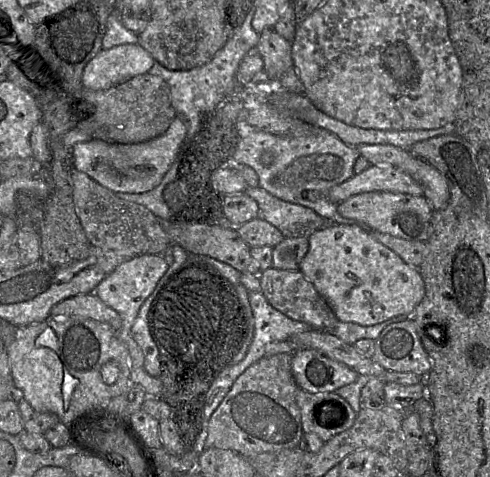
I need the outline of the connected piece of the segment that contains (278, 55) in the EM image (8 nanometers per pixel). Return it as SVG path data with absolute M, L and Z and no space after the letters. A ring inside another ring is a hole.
M274 28L260 33L255 48L263 58L263 71L271 81L277 82L288 69L294 66L292 43L279 35Z

